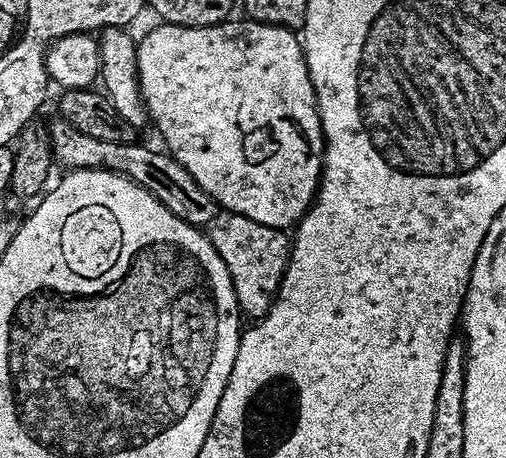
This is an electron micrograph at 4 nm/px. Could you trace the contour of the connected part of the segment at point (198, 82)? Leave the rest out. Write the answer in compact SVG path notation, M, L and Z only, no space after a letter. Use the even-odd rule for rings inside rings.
M230 18L222 24L201 26L200 28L156 23L156 28L149 29L144 34L143 40L141 36L136 47L135 71L139 74L139 93L143 95L142 105L150 123L152 125L155 123L160 138L167 143L166 151L174 156L177 162L181 162L181 166L185 166L185 170L193 176L197 186L201 186L201 190L205 190L205 194L212 196L220 209L237 216L253 218L253 222L261 222L270 228L287 230L299 223L299 219L307 213L307 209L311 207L315 199L316 192L319 191L319 178L323 175L323 149L325 147L319 107L300 37L289 28L262 24L250 18L242 19Z

